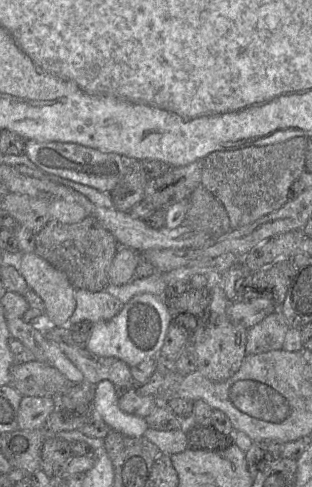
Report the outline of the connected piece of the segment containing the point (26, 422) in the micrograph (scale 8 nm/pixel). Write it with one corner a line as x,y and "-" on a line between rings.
22,397
18,413
19,429
44,430
46,421
53,409
54,398

